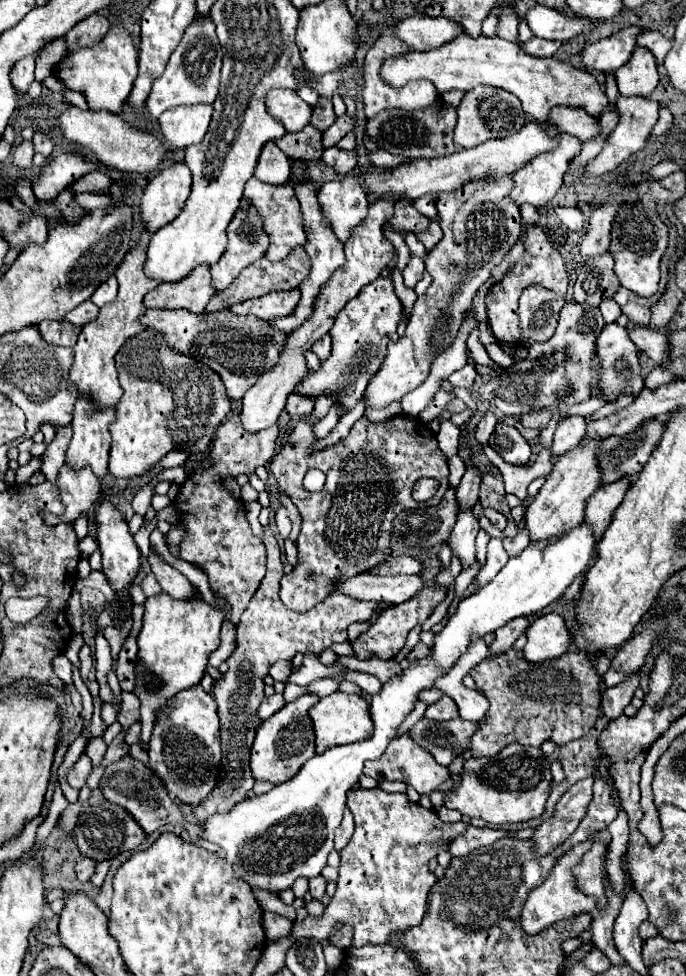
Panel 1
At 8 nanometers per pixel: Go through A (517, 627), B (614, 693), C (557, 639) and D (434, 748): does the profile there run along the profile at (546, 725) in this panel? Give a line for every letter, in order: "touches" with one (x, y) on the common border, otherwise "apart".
A: touches (499, 652)
B: touches (600, 703)
C: touches (545, 660)
D: touches (472, 735)

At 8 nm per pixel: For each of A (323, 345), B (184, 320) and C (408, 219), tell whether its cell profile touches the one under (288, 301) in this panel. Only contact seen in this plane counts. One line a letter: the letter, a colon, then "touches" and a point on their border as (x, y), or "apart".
A: apart
B: touches (246, 315)
C: apart

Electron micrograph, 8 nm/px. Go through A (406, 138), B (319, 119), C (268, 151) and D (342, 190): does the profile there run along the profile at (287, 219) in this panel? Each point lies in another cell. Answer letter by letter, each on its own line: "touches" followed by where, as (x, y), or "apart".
A: apart
B: apart
C: touches (268, 183)
D: apart

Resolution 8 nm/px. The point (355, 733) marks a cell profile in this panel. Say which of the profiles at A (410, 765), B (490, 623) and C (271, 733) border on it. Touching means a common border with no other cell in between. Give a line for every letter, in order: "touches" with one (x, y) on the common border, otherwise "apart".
A: apart
B: touches (356, 741)
C: touches (312, 725)

